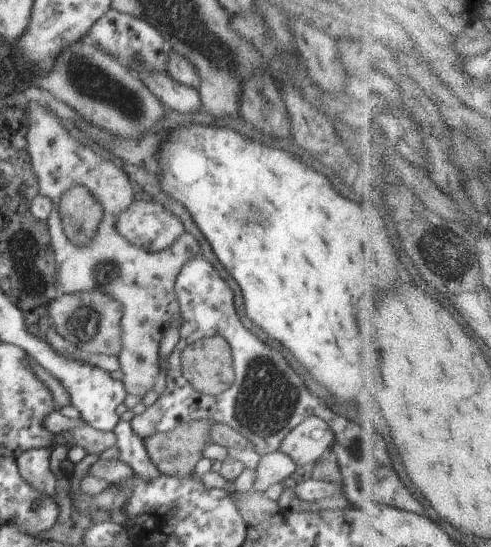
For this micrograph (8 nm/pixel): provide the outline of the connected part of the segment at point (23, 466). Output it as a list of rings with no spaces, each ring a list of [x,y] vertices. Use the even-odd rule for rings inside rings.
[[[28,449],[17,457],[18,479],[56,501],[57,478],[50,470],[50,449]]]

